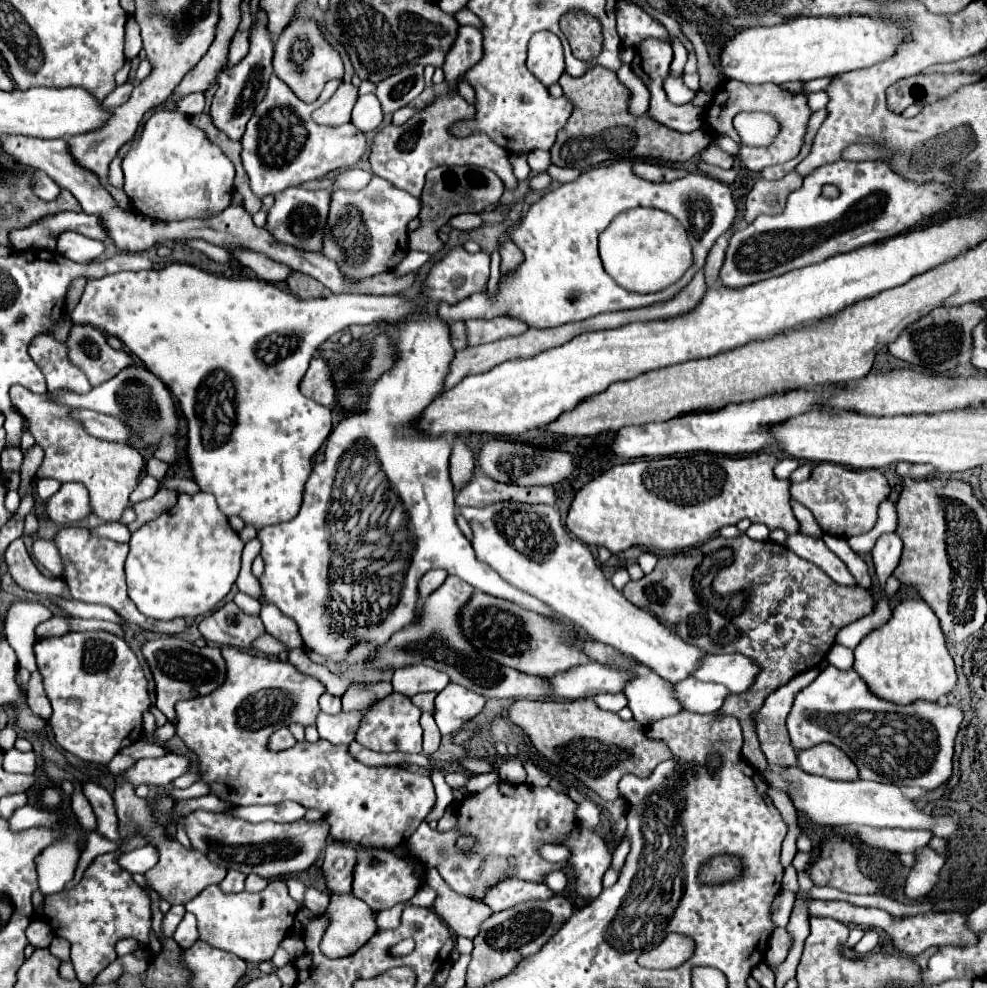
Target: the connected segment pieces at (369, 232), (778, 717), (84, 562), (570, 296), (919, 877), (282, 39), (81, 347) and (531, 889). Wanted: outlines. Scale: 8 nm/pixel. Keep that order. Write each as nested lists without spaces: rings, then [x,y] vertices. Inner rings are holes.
[[[373,177],[361,191],[335,191],[327,233],[323,237],[323,255],[335,259],[351,279],[365,279],[395,269],[407,253],[407,223],[419,215],[419,201],[393,183]]]
[[[809,669],[795,675],[787,685],[783,685],[783,689],[775,691],[773,697],[767,697],[763,703],[763,709],[757,717],[757,735],[771,767],[797,767],[797,753],[791,745],[785,717],[793,705],[795,691],[807,687],[817,673],[819,669]]]
[[[65,527],[57,533],[55,545],[59,547],[59,553],[63,557],[65,573],[63,581],[67,581],[67,587],[71,591],[71,597],[83,603],[99,603],[115,609],[127,623],[135,623],[143,629],[149,631],[159,631],[159,633],[181,633],[185,631],[185,619],[171,619],[171,621],[155,621],[151,617],[143,617],[139,609],[133,605],[133,601],[127,597],[127,585],[125,585],[125,559],[129,553],[129,545],[125,543],[115,543],[109,539],[99,539],[89,533],[89,529],[81,527]]]
[[[617,159],[609,167],[597,165],[583,171],[577,181],[565,183],[559,189],[543,195],[535,205],[531,205],[529,213],[521,217],[515,231],[511,231],[511,237],[513,243],[523,249],[525,261],[513,273],[501,277],[497,297],[489,297],[487,291],[475,293],[457,305],[439,305],[439,315],[445,321],[453,323],[509,313],[511,317],[527,321],[527,325],[531,327],[543,329],[565,325],[571,321],[583,321],[599,313],[639,309],[659,301],[669,301],[705,265],[707,253],[715,245],[717,237],[731,227],[735,213],[737,211],[731,189],[725,183],[703,173],[689,173],[687,177],[671,183],[649,183],[631,173],[631,161]],[[631,207],[657,207],[671,213],[685,225],[689,241],[693,245],[691,269],[681,277],[681,281],[659,293],[639,295],[625,291],[607,275],[599,259],[599,233],[611,223],[615,215]]]
[[[929,847],[915,851],[915,857],[917,863],[911,873],[908,873],[904,885],[904,893],[910,899],[925,898],[925,895],[929,895],[939,881],[941,867],[945,865],[945,859]]]
[[[293,17],[275,41],[273,73],[283,83],[287,83],[301,101],[313,103],[321,95],[321,91],[329,79],[343,77],[343,63],[341,63],[337,49],[333,49],[333,45],[323,37],[323,31],[319,29],[319,23],[315,19]]]
[[[73,325],[67,347],[71,361],[87,373],[93,387],[109,381],[121,369],[135,363],[127,351],[115,351],[109,347],[105,335],[89,325]]]
[[[507,879],[499,885],[495,885],[495,889],[491,889],[491,893],[487,893],[487,897],[483,897],[481,901],[485,905],[489,905],[493,911],[505,911],[511,909],[523,901],[531,901],[531,899],[551,899],[555,893],[547,887],[547,885],[535,885],[529,881],[519,881],[519,879]]]

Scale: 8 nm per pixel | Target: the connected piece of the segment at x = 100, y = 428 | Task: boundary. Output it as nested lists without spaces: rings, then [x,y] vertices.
[[[75,411],[73,413],[81,423],[83,427],[99,437],[99,439],[105,439],[105,441],[117,441],[117,443],[127,443],[131,437],[133,437],[133,431],[123,423],[119,421],[117,417],[111,417],[111,415],[103,415],[103,413],[95,413],[95,411]]]

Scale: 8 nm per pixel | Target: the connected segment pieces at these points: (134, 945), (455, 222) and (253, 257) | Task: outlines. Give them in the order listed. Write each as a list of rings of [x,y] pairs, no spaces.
[[[123,939],[117,943],[117,955],[131,955],[135,949],[141,949],[143,943],[137,939]]]
[[[465,213],[465,215],[453,217],[453,219],[449,221],[449,225],[455,227],[455,229],[461,229],[461,231],[471,231],[471,229],[481,227],[483,221],[481,221],[481,217],[475,215],[475,213]]]
[[[233,253],[235,259],[243,265],[243,267],[249,267],[257,279],[263,279],[267,283],[279,283],[279,281],[285,281],[291,273],[291,269],[287,265],[281,265],[277,261],[271,261],[269,257],[263,257],[263,253]]]

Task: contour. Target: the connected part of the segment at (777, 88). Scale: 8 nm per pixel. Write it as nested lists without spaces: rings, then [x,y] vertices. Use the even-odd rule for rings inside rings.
[[[727,81],[713,97],[711,105],[705,111],[705,121],[709,123],[709,129],[713,133],[721,133],[727,135],[735,142],[740,143],[740,160],[751,167],[751,171],[763,171],[769,165],[779,165],[779,163],[787,163],[791,161],[801,145],[803,145],[803,133],[807,129],[807,121],[811,117],[811,109],[807,105],[807,97],[805,93],[791,93],[787,89],[783,89],[781,85],[775,83],[763,83],[763,85],[743,85],[741,81]],[[741,111],[763,111],[769,113],[777,119],[779,123],[779,135],[771,141],[771,145],[767,147],[747,147],[741,143],[739,133],[733,127],[733,117]]]

